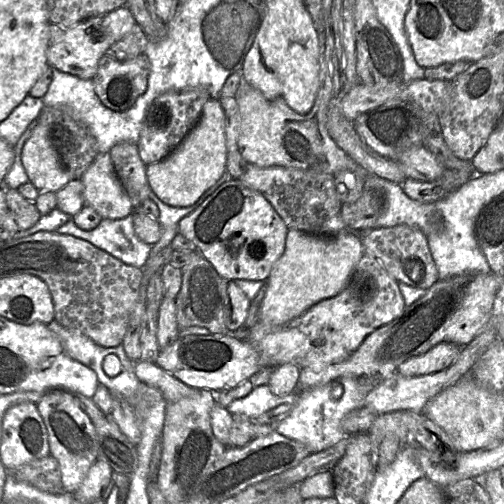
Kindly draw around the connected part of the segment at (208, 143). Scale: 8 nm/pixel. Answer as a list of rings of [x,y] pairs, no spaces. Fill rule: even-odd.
[[[210,99],[204,105],[198,123],[178,148],[164,160],[147,165],[150,189],[169,206],[191,206],[226,172],[227,154],[225,113],[219,99]]]

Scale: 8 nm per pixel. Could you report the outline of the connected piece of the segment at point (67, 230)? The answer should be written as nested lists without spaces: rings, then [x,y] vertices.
[[[133,214],[116,220],[102,219],[93,230],[80,229],[69,219],[56,232],[88,241],[123,263],[137,268],[145,265],[152,249],[151,245],[142,242],[136,236]]]

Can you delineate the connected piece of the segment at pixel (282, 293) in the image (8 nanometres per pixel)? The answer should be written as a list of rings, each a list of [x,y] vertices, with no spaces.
[[[296,229],[288,231],[285,249],[265,284],[258,321],[271,326],[287,324],[322,300],[340,293],[364,254],[359,233],[344,231],[318,236]]]

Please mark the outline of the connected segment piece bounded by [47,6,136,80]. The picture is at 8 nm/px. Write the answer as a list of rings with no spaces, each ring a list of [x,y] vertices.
[[[127,6],[82,21],[71,28],[65,29],[62,39],[50,44],[47,60],[51,67],[71,74],[80,79],[91,80],[98,71],[99,60],[117,41],[129,34],[136,22]]]

